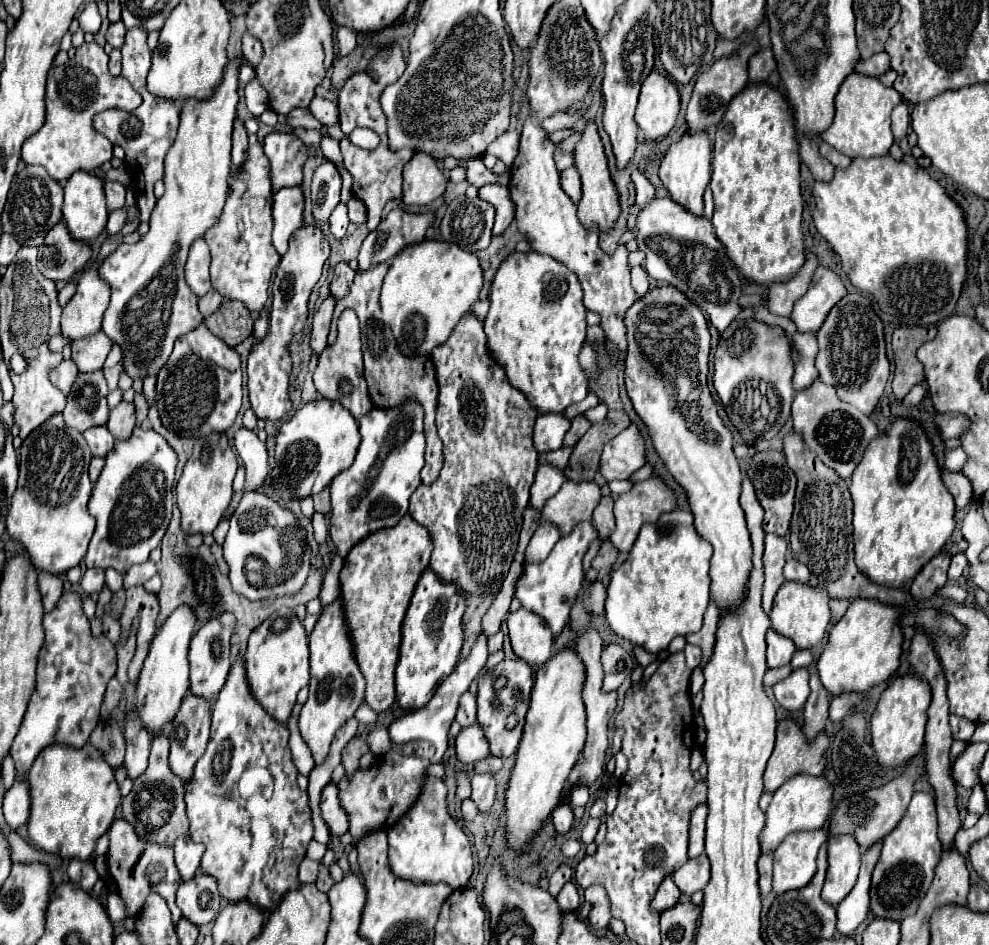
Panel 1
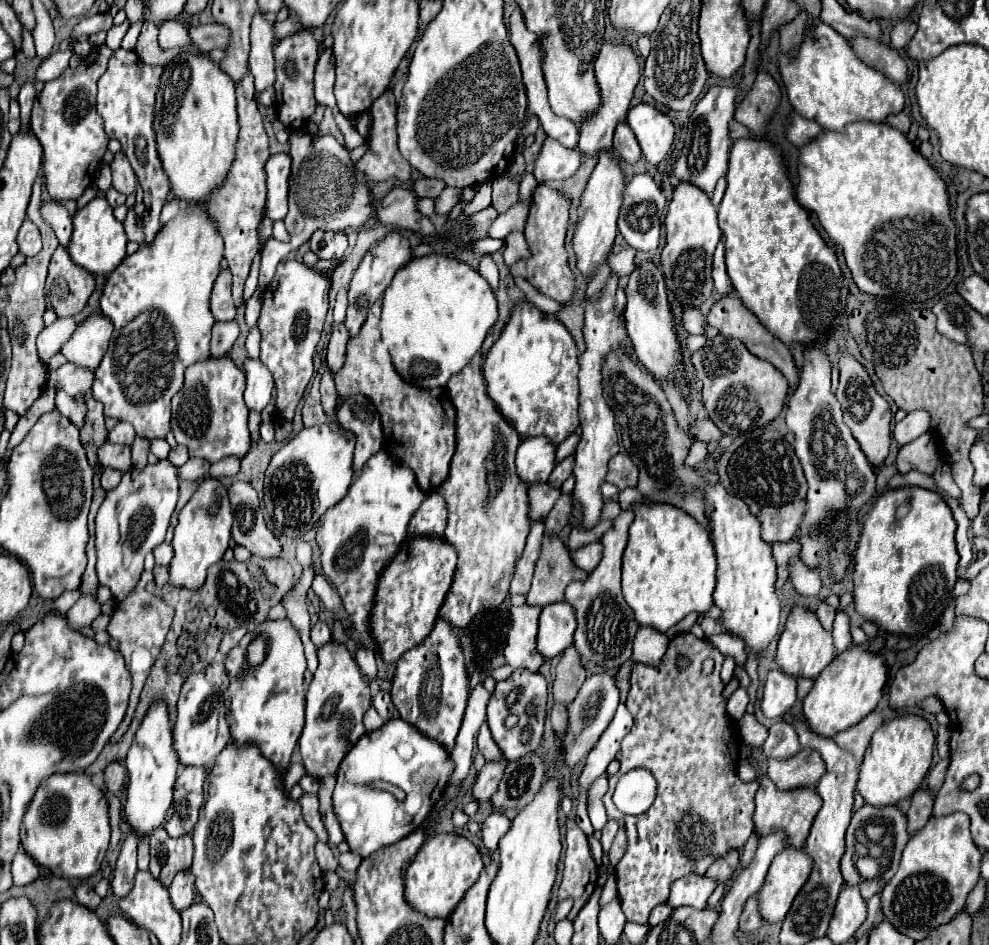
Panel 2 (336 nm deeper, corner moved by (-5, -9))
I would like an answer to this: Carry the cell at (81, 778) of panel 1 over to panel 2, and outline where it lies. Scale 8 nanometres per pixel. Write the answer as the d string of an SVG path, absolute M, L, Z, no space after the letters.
M56 773L44 779L32 797L24 821L22 821L22 847L38 863L48 867L56 877L66 879L86 879L94 875L106 857L110 843L110 825L108 825L108 803L104 793L92 785L86 773Z

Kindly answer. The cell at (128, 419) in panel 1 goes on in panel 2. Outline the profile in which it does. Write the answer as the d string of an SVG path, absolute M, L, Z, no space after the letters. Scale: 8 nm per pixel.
M104 443L98 451L100 455L100 463L104 467L112 467L118 471L130 471L132 463L130 463L130 447L128 445L114 445L114 443Z

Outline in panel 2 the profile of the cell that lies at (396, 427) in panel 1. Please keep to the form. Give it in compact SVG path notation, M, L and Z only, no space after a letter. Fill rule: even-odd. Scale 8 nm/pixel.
M382 449L368 459L356 481L350 485L346 497L328 509L316 523L316 539L322 549L322 571L340 593L344 609L350 615L352 627L356 629L356 637L364 647L374 647L368 631L368 615L372 611L380 571L386 567L386 563L390 563L400 543L408 537L408 523L414 511L428 497L426 491L422 493L414 487L416 477L412 475L412 469L404 469L402 463L396 463L396 459ZM380 535L390 535L390 541L382 541Z

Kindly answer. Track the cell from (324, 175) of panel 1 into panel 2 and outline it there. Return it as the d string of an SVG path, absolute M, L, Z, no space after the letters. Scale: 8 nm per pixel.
M316 231L308 243L318 257L336 259L344 255L348 247L348 237L344 231Z

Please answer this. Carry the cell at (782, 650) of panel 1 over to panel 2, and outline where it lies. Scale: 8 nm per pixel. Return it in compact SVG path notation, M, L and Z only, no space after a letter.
M772 669L766 679L764 697L762 697L762 713L768 719L782 717L796 703L796 679L786 675L780 669Z

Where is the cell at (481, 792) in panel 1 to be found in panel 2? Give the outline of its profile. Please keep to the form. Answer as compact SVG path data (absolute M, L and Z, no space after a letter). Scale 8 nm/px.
M494 809L494 811L484 819L484 823L482 823L482 841L484 841L484 845L486 845L490 851L494 851L494 849L498 847L500 837L502 837L508 829L510 829L508 817L506 817L502 811L496 811L496 809Z

